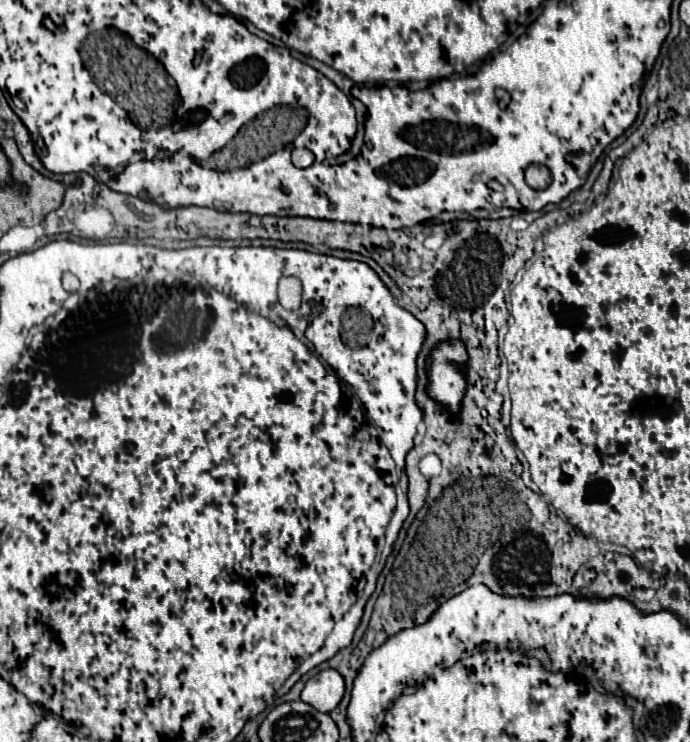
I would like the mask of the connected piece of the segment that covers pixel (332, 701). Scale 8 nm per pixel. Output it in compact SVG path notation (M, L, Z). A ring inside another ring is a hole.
M333 668L321 670L313 678L307 680L301 700L311 704L319 712L333 712L345 694L345 680Z

